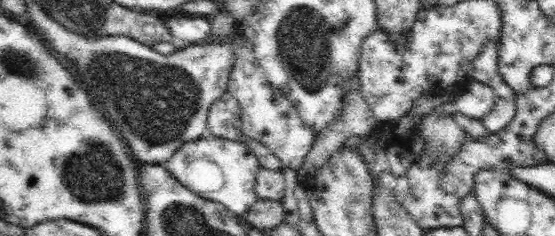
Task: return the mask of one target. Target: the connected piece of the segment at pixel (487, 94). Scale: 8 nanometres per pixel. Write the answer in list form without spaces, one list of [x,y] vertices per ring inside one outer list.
[[[474,81],[467,86],[464,92],[455,100],[437,102],[437,111],[443,111],[447,115],[462,114],[483,120],[495,104],[495,93],[491,86]]]

